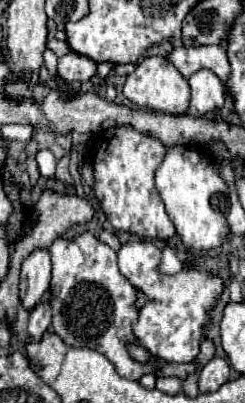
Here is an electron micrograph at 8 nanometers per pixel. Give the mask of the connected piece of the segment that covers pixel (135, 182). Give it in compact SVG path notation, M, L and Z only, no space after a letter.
M119 125L109 129L105 149L95 159L93 191L99 199L103 213L115 229L127 231L143 239L157 239L165 243L175 235L175 225L169 219L153 183L155 171L161 165L163 157L165 145L153 135L139 133L131 125Z

